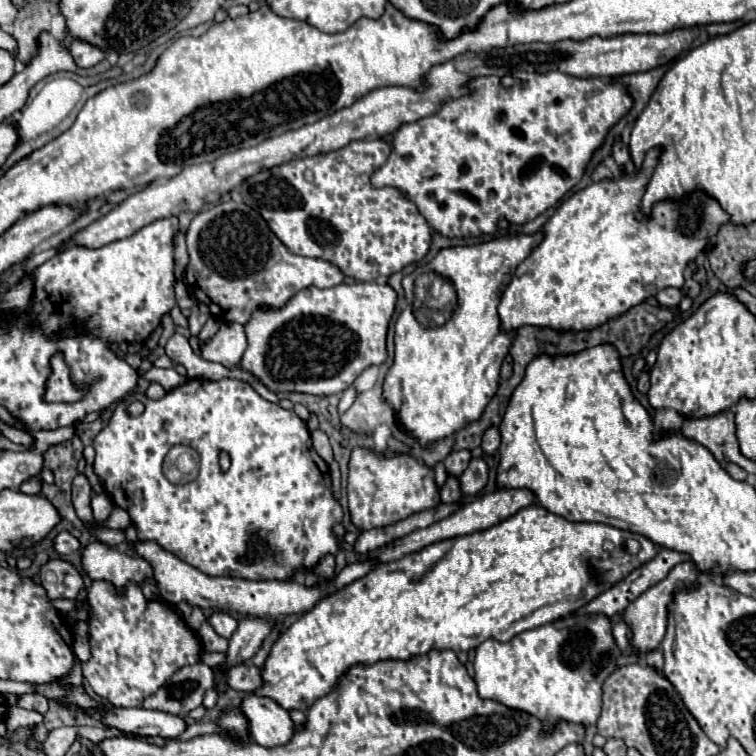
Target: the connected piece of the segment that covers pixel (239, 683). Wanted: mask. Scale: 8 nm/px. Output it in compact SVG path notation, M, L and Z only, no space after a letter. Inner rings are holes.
M237 664L237 666L229 668L225 674L225 680L231 688L235 688L239 692L251 692L251 690L259 688L259 684L263 684L261 668L245 666L245 664Z

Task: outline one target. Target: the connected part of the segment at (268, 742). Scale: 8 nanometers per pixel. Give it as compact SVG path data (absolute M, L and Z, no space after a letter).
M247 694L241 702L241 712L247 716L251 738L265 748L287 744L295 734L289 712L279 708L275 700L267 700L267 696Z

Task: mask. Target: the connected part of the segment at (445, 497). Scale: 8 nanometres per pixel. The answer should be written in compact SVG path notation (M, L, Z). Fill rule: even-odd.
M447 474L447 480L441 486L441 500L443 502L457 502L457 500L461 500L461 496L463 496L463 492L459 488L459 478L453 474Z

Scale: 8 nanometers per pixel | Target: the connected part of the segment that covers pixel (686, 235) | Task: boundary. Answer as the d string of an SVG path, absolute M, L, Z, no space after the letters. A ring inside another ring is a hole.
M651 148L641 168L633 170L633 174L621 172L619 178L595 182L585 190L575 192L557 208L543 226L545 240L517 266L511 282L503 290L499 302L503 330L517 330L525 324L549 326L553 330L591 330L609 318L625 314L629 308L645 302L663 288L683 286L687 264L705 254L705 248L715 240L719 228L729 222L729 216L709 194L701 196L693 192L693 196L681 200L681 204L679 200L661 200L659 204L653 204L649 216L639 218L645 182L649 182L659 156L661 148ZM671 204L679 204L679 210L675 212Z

